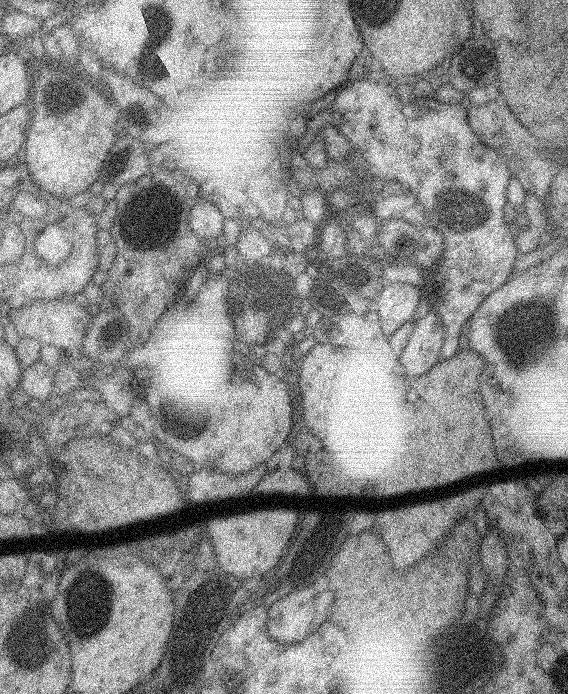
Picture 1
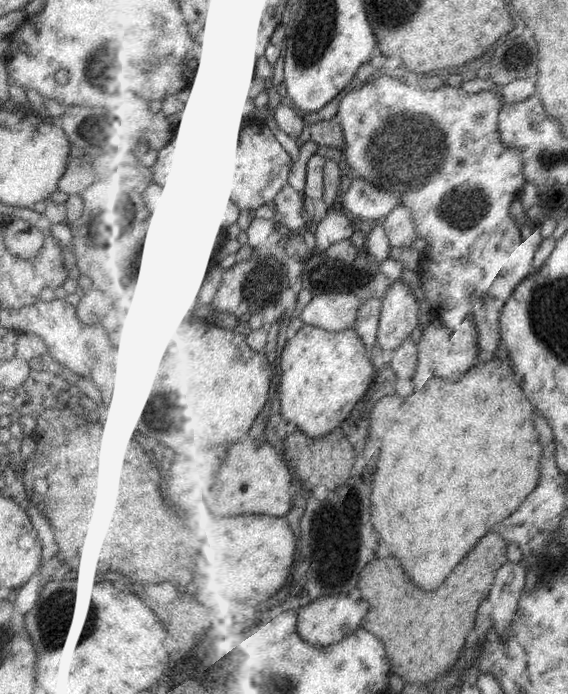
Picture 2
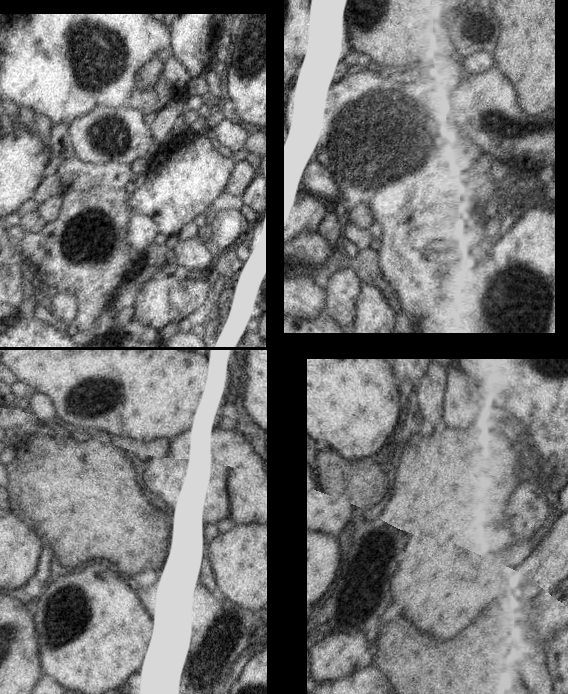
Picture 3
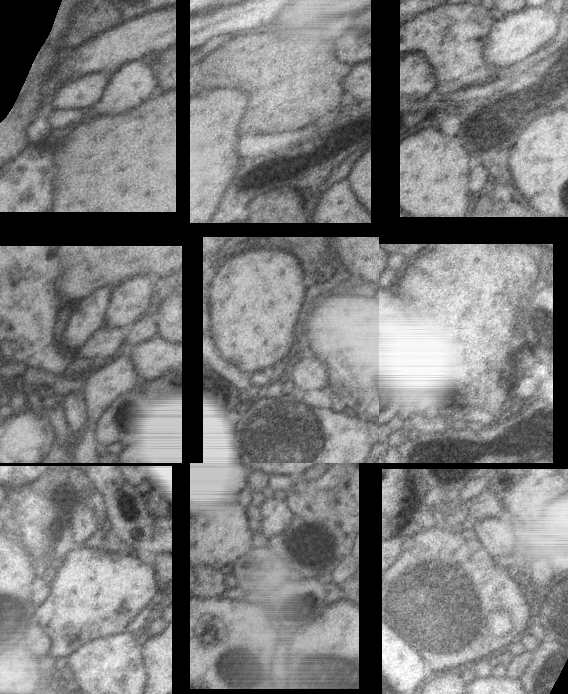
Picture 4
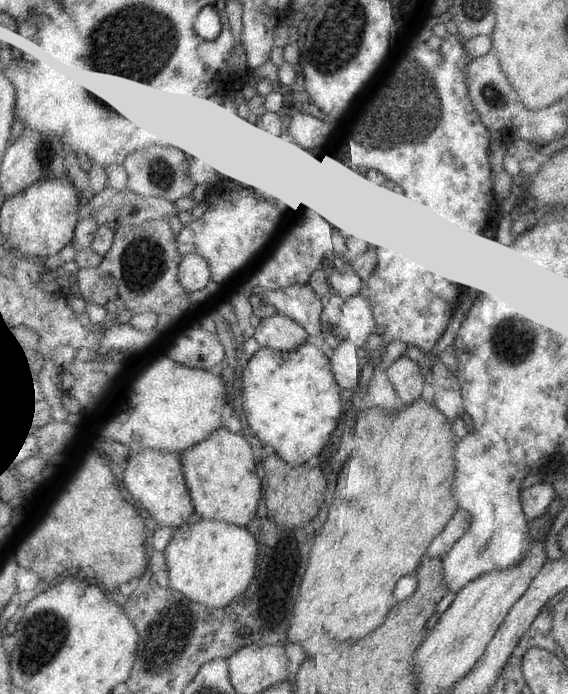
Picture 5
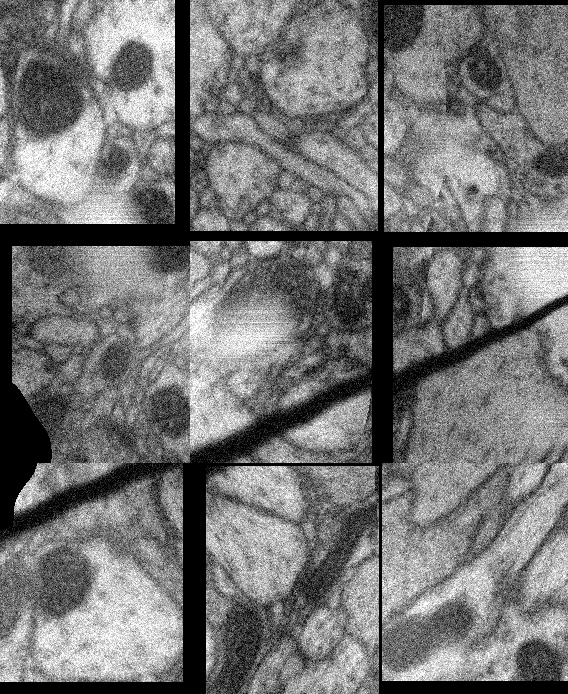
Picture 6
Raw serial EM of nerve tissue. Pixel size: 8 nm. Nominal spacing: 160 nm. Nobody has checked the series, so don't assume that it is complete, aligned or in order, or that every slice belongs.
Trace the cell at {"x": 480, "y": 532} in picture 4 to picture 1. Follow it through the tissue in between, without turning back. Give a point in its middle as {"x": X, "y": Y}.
{"x": 65, "y": 324}

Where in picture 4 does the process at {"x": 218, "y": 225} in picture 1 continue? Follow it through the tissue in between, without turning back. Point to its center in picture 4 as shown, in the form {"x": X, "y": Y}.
{"x": 274, "y": 516}

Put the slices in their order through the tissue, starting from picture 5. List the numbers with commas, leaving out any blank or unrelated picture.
5, 3, 2, 1, 6, 4

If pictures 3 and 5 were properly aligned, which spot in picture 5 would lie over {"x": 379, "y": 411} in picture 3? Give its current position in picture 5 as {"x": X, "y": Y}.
{"x": 324, "y": 411}

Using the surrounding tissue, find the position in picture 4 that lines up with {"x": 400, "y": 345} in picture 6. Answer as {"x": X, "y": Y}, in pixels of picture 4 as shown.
{"x": 208, "y": 367}

